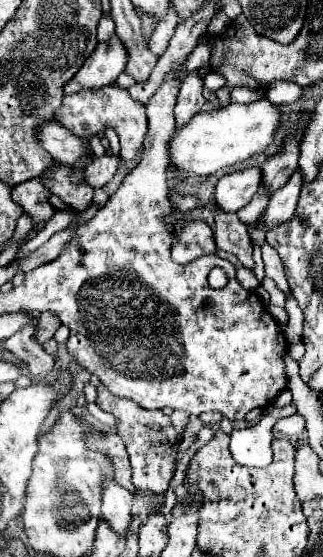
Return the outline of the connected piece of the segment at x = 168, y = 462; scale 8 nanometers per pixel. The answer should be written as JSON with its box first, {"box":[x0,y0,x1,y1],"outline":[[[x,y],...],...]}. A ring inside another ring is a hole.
{"box":[97,385,189,493],"outline":[[[103,385],[97,389],[97,393],[99,393],[97,399],[99,407],[113,413],[119,419],[117,433],[123,439],[125,449],[129,453],[129,461],[133,469],[133,485],[141,491],[149,489],[149,491],[165,493],[175,471],[177,445],[183,437],[183,427],[189,419],[187,411],[173,411],[173,415],[163,415],[161,411],[147,411],[129,399],[119,399],[111,395]]]}

